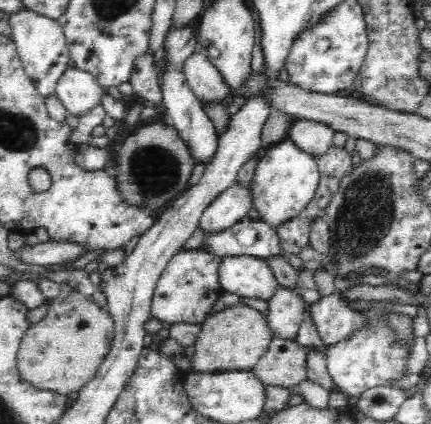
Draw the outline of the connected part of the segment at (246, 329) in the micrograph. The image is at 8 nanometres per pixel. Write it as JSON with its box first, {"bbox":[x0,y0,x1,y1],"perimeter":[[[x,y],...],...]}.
{"bbox":[190,302,273,373],"perimeter":[[[241,302],[215,313],[202,323],[201,333],[194,342],[195,353],[190,360],[192,371],[223,373],[226,370],[250,371],[263,357],[273,338],[266,315]]]}

